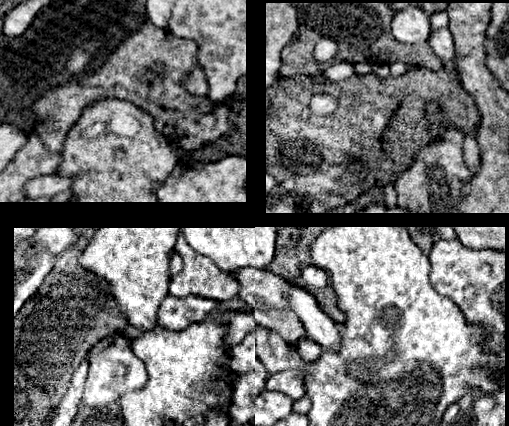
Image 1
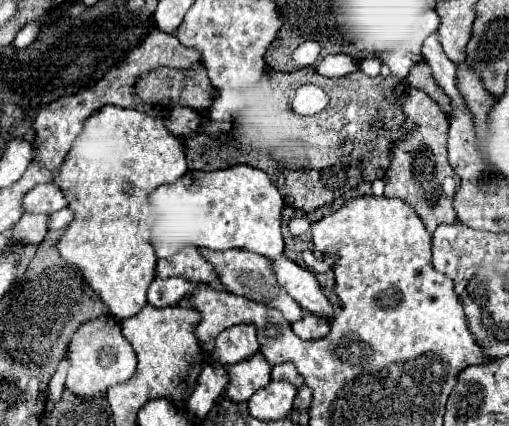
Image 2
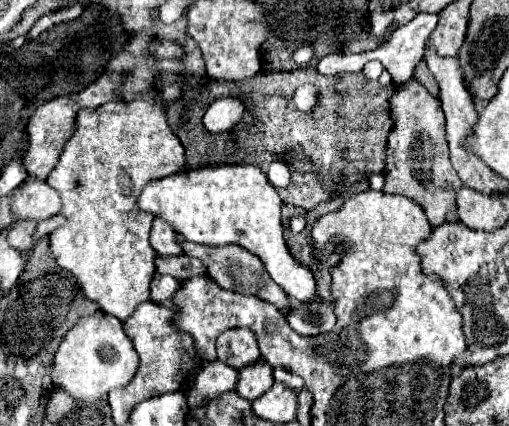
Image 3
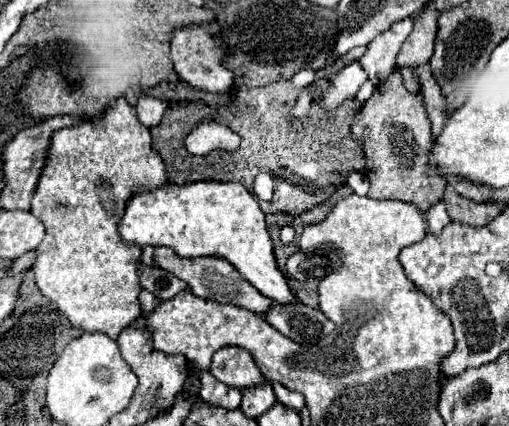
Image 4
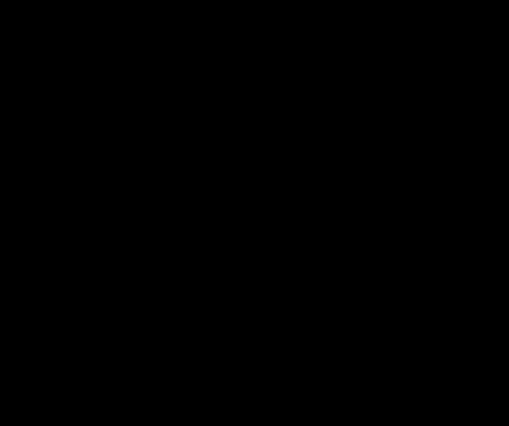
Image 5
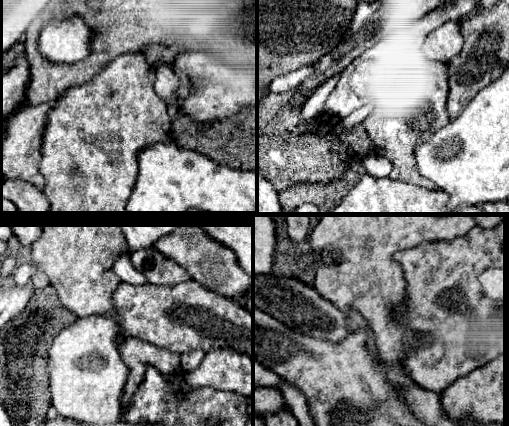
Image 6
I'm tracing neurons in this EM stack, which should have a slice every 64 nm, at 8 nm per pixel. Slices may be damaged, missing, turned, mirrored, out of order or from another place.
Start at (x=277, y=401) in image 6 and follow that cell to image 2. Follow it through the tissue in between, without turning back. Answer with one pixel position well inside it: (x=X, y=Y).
(x=256, y=374)

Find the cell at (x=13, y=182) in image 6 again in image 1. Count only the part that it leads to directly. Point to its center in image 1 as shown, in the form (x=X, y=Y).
(x=49, y=186)

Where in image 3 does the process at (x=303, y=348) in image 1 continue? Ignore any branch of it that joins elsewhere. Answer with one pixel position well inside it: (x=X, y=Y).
(x=312, y=318)

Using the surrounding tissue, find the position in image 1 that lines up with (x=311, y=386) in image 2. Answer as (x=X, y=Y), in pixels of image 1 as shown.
(x=306, y=399)

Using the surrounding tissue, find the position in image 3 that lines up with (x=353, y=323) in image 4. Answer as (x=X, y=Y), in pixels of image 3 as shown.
(x=360, y=315)

